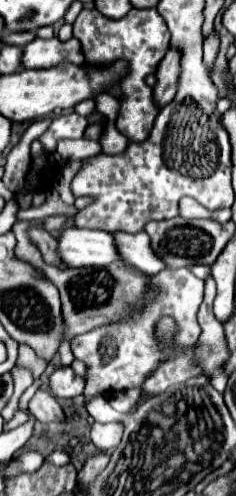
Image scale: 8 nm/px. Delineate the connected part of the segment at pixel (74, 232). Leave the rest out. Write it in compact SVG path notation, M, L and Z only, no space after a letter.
M66 228L58 238L58 254L72 268L108 266L120 260L118 244L112 232Z

